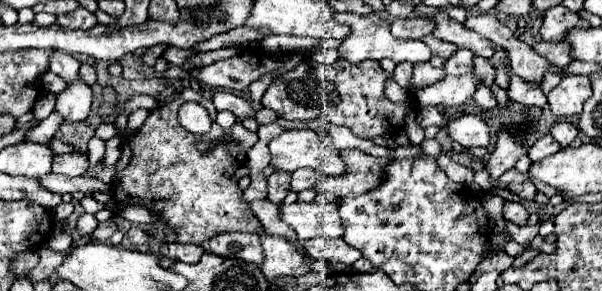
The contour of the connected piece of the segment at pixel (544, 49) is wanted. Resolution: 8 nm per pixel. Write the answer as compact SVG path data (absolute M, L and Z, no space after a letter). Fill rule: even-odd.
M539 42L533 46L533 50L537 50L537 54L545 56L551 64L555 66L561 66L565 68L567 64L573 62L573 56L571 56L571 46L565 46L565 42L561 44L549 44L549 42Z

